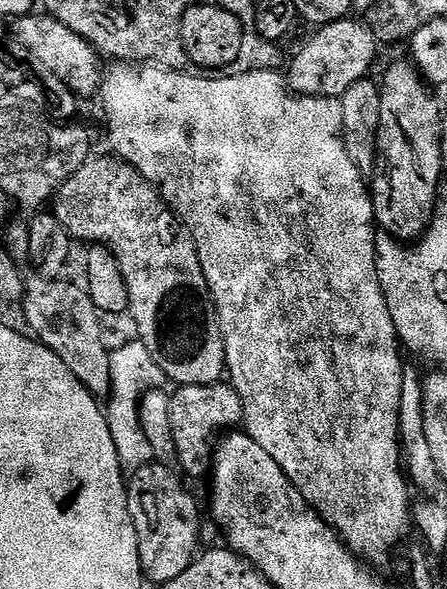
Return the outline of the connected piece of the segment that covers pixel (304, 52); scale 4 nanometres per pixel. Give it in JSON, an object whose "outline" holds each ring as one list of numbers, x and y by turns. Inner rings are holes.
{"outline":[[346,17,341,22,335,22,329,26,321,26,313,33,316,35,297,52,296,59,292,62,292,67,286,70,286,81,291,93,306,98,339,99,346,92,346,88,350,88,350,84,369,77,370,71,368,69,376,62,378,43,367,21,352,21,351,17]]}

